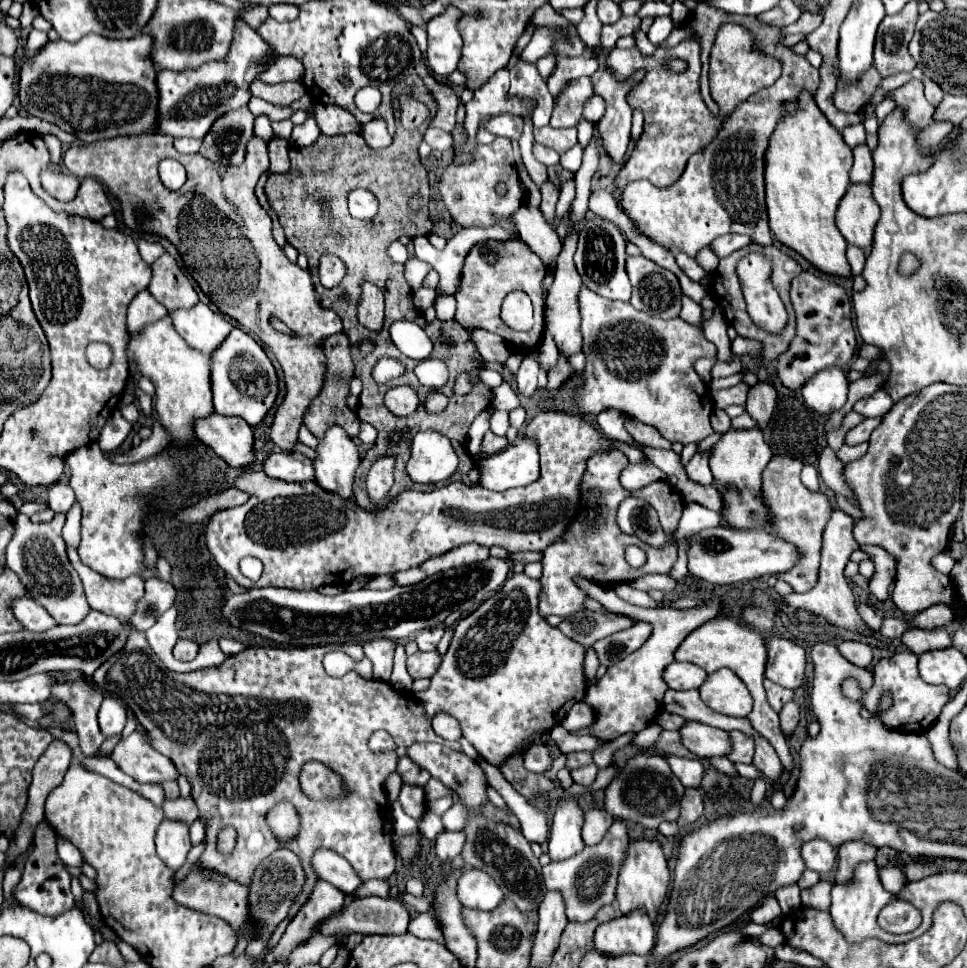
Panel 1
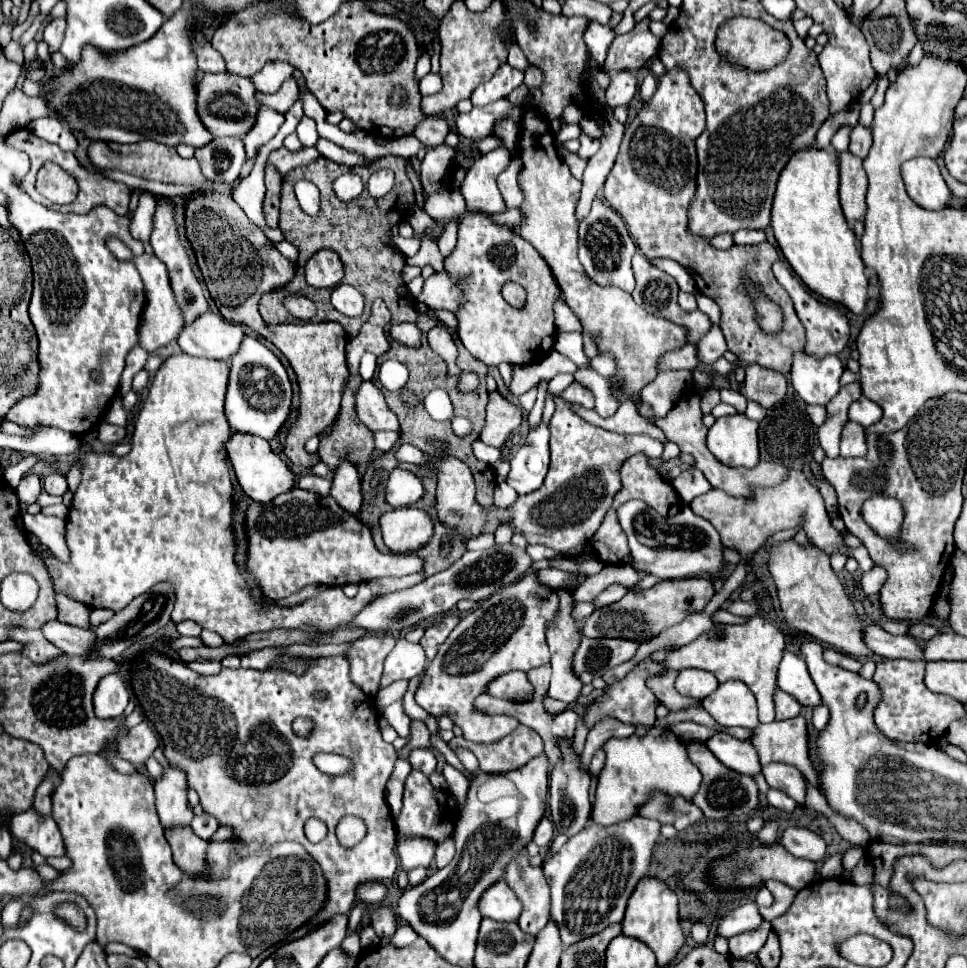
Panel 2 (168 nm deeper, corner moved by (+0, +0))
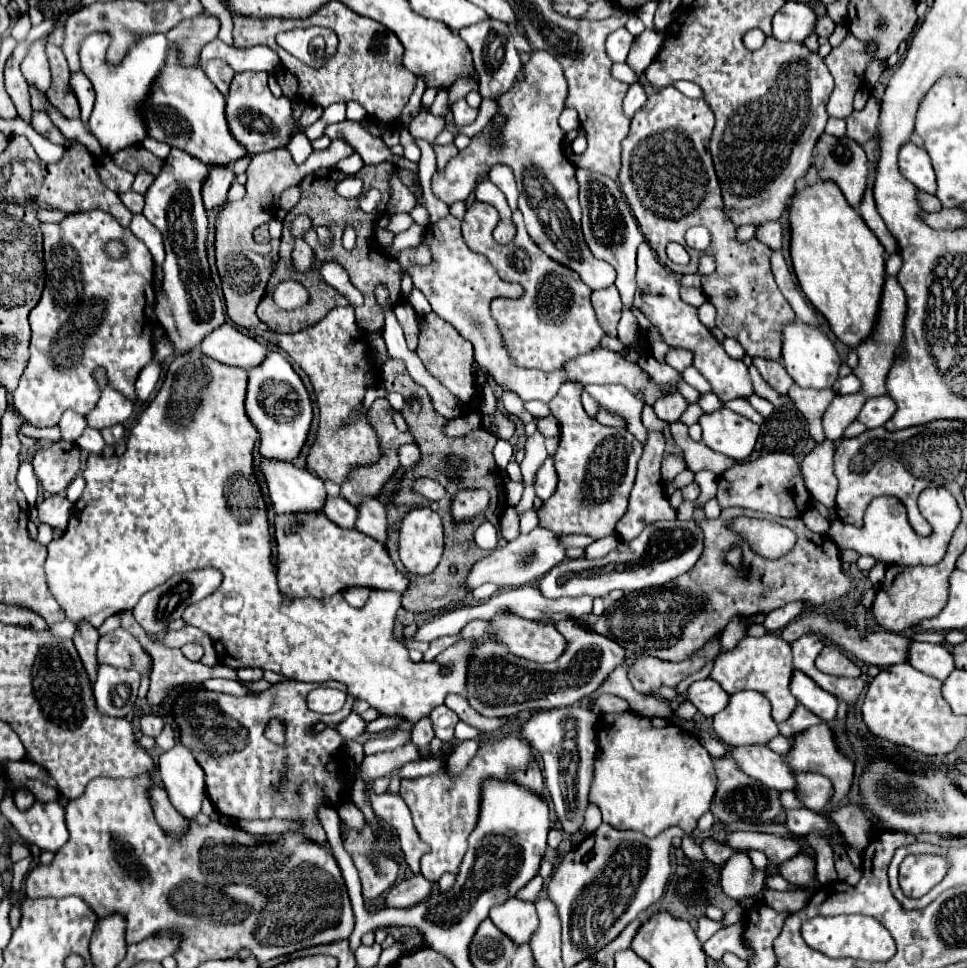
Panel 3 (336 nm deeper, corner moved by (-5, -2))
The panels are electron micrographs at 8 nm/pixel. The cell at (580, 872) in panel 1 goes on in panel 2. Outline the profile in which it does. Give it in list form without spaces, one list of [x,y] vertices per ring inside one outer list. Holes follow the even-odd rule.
[[[632,816],[608,828],[590,824],[572,836],[552,860],[544,862],[544,876],[552,890],[550,914],[560,928],[564,946],[594,936],[614,922],[622,922],[634,886],[646,876],[644,868],[650,866],[652,846],[658,836],[660,822],[642,816]]]

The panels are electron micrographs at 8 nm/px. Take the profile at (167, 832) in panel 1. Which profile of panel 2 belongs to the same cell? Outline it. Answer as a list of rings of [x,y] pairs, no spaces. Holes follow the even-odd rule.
[[[174,766],[166,768],[164,778],[154,784],[154,790],[160,824],[166,830],[172,830],[176,826],[188,826],[192,822],[194,812],[186,798],[188,784],[184,780],[184,772]]]

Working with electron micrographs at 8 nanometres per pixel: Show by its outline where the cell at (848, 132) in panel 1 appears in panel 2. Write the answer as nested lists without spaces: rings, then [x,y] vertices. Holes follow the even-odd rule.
[[[842,126],[836,134],[834,134],[834,138],[832,138],[832,146],[836,148],[836,152],[844,152],[844,150],[848,150],[848,144],[850,144],[850,126]]]

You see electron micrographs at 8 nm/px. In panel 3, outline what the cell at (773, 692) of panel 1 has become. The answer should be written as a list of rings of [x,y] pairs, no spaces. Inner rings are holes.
[[[799,704],[795,708],[795,714],[789,720],[785,720],[785,722],[779,724],[779,730],[781,730],[783,736],[793,738],[793,736],[805,732],[809,726],[815,726],[815,724],[821,724],[821,720],[813,712],[809,712],[805,706]]]

